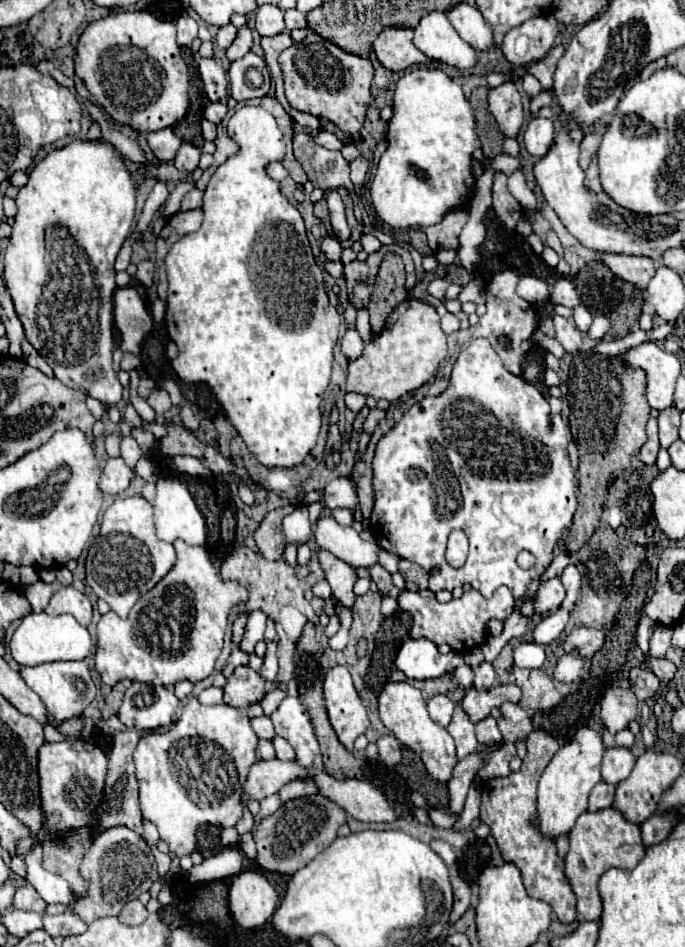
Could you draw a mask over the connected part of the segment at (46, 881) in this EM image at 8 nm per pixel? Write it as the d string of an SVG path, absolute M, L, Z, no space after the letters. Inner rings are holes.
M36 838L36 842L32 842L24 864L26 864L26 880L36 888L36 892L42 896L42 900L46 904L70 904L72 900L72 892L68 888L68 882L52 872L46 872L40 864L42 860L42 846Z

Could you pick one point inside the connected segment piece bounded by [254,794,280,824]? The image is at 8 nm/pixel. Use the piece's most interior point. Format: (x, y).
(270, 805)

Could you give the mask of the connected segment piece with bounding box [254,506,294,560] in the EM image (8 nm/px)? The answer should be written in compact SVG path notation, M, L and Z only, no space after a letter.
M294 506L276 508L276 510L268 512L266 518L260 522L254 538L256 538L256 544L260 548L260 554L266 560L278 560L278 558L282 558L284 546L286 546L286 536L284 536L284 530L282 530L282 520L292 510L294 510Z

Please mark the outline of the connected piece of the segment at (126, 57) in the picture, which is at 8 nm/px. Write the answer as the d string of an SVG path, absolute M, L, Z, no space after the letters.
M134 10L124 14L110 14L92 22L80 36L76 48L76 76L84 80L90 94L104 106L104 110L122 124L138 132L154 132L172 126L188 110L188 66L176 44L174 22L164 24L148 10Z

